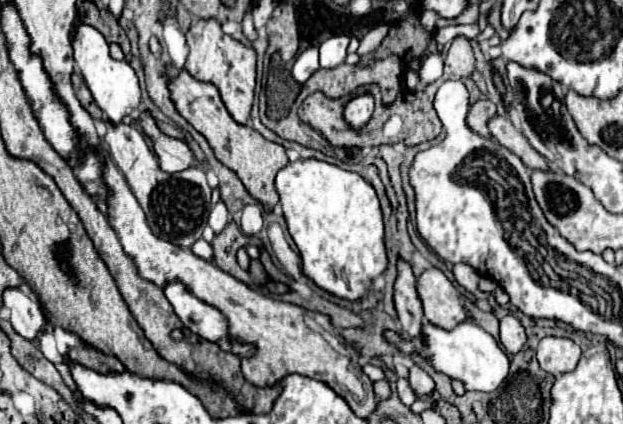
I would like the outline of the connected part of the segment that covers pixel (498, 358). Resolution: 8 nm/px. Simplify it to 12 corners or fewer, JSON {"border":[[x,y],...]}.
{"border":[[474,321],[452,331],[424,323],[428,341],[386,337],[420,351],[468,391],[492,393],[508,355]]}

